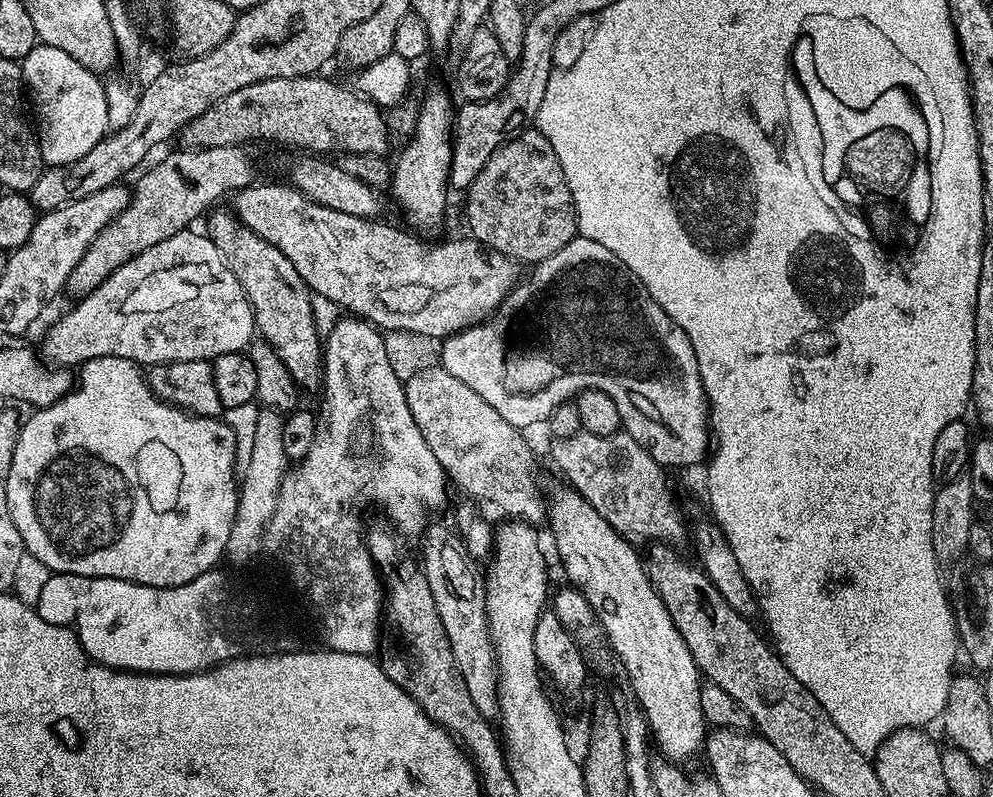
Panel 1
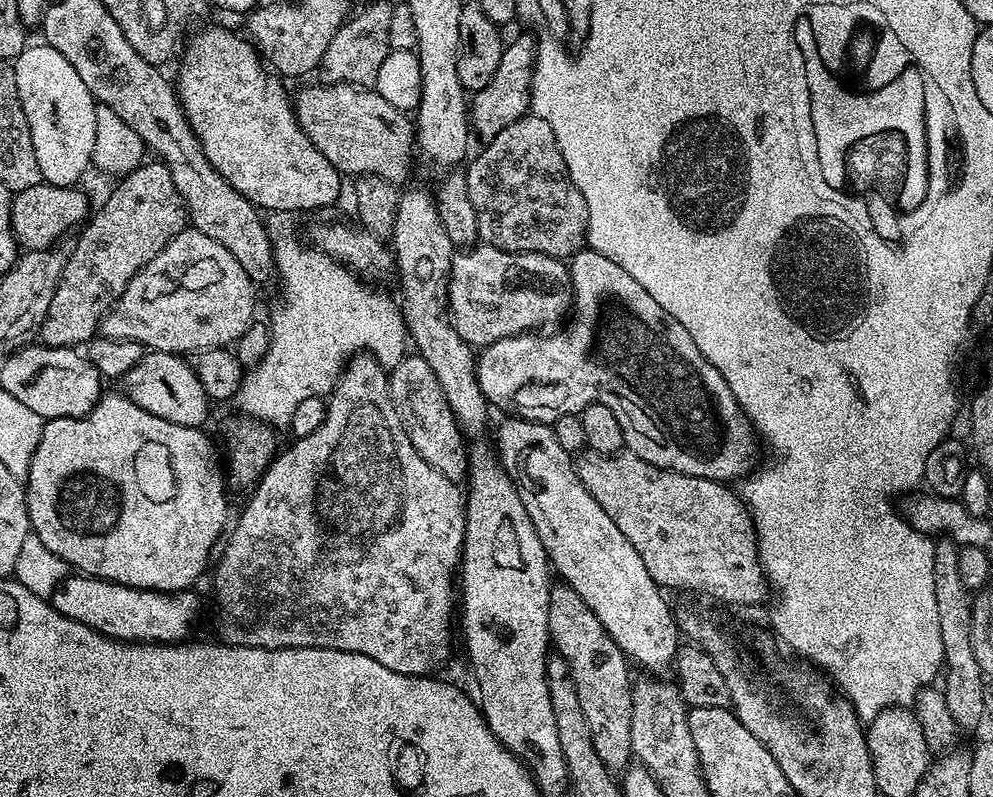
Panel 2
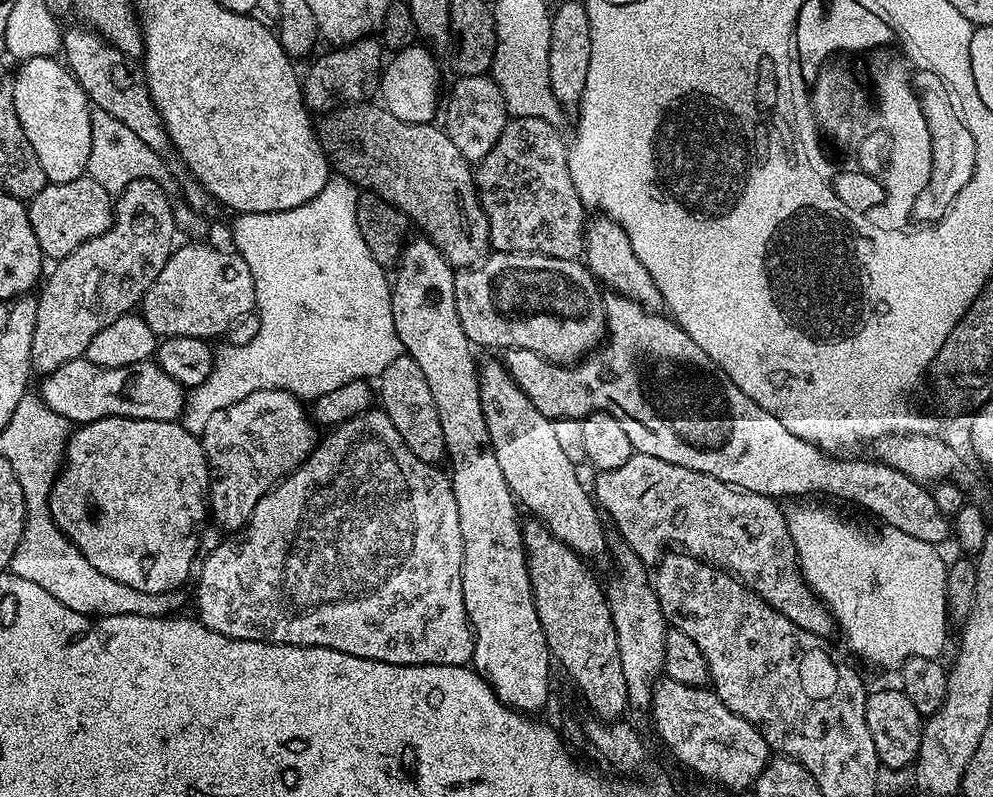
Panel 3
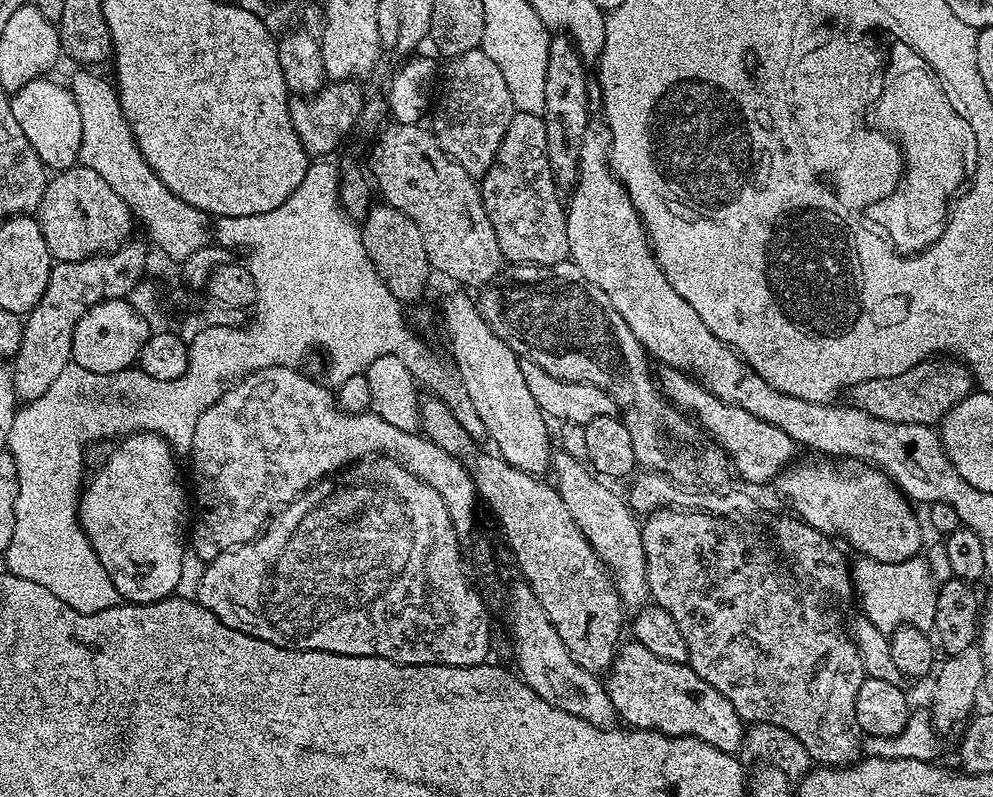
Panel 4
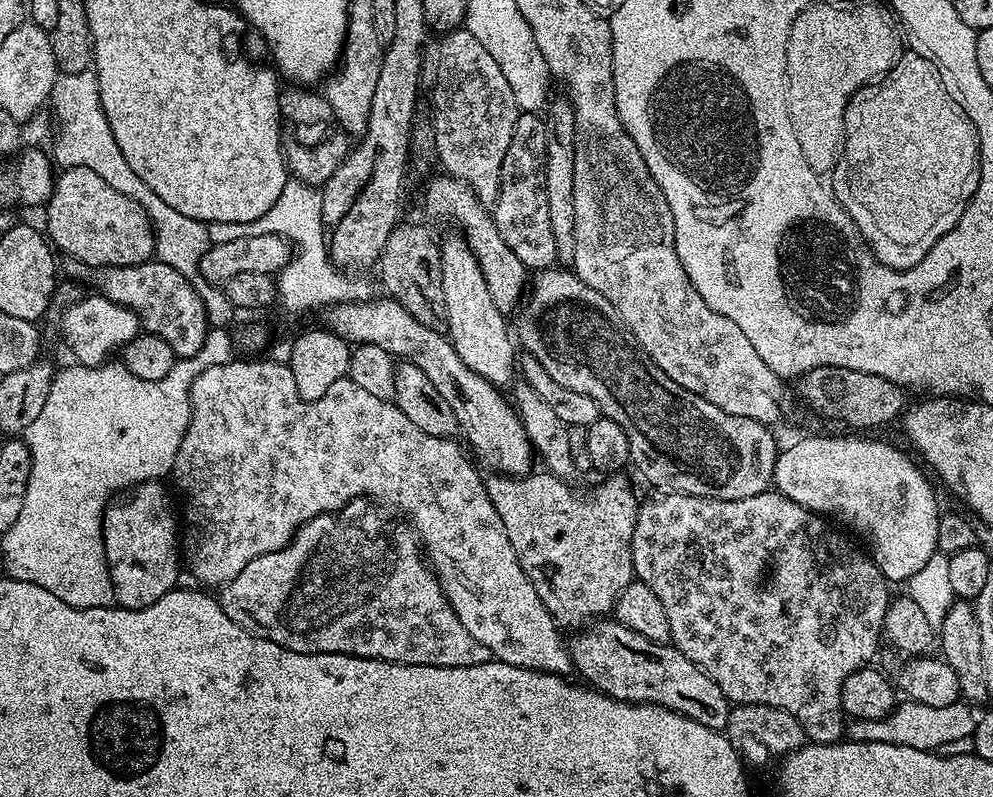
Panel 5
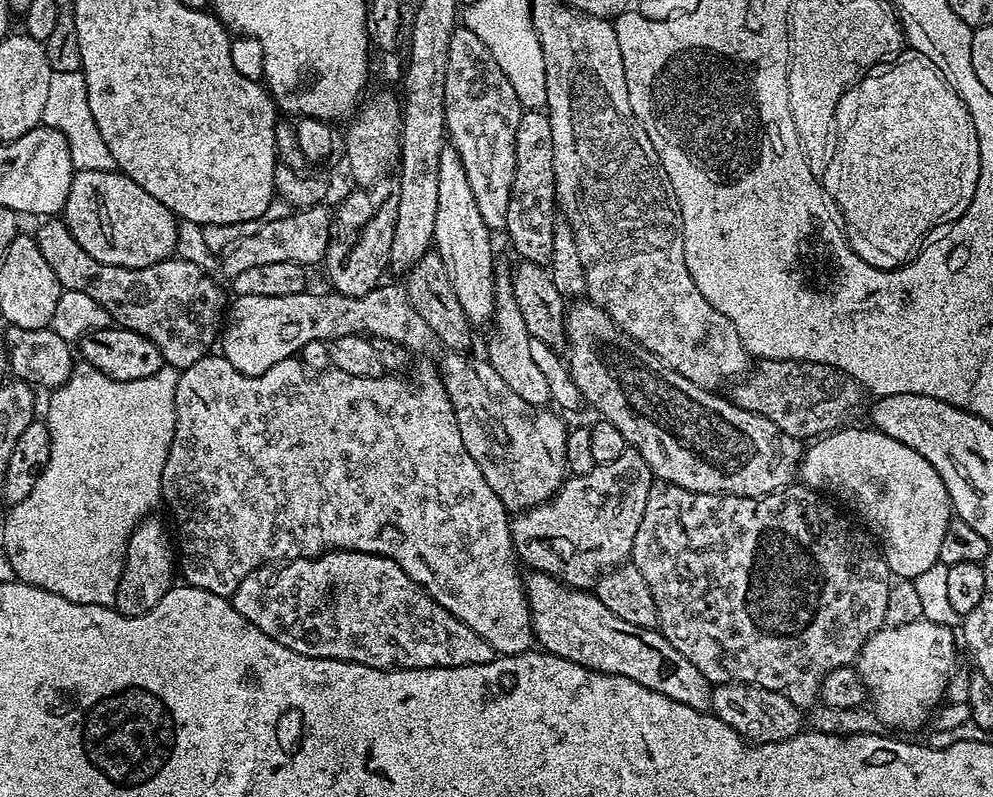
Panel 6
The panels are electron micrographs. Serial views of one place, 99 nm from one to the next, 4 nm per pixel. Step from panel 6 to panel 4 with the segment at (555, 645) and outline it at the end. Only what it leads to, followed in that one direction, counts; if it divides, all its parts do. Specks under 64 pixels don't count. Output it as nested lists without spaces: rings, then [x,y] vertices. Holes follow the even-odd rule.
[[[624,642],[619,645],[612,666],[606,673],[606,687],[610,694],[610,702],[614,702],[617,717],[627,727],[648,728],[651,732],[661,732],[667,736],[693,736],[702,742],[710,742],[723,752],[739,753],[740,745],[744,743],[746,731],[745,721],[740,719],[738,710],[730,706],[730,702],[710,682],[698,678],[694,670],[687,664],[666,662],[666,658],[658,658],[658,654],[650,654],[646,646],[635,642]]]

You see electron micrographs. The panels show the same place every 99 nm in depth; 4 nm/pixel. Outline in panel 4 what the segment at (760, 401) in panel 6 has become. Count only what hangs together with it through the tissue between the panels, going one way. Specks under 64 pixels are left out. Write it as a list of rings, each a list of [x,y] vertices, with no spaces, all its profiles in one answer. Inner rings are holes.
[[[937,354],[910,366],[910,370],[902,370],[902,374],[858,382],[847,389],[846,396],[852,399],[849,400],[851,407],[886,422],[936,426],[944,419],[945,414],[973,391],[974,381],[967,364],[951,355]]]

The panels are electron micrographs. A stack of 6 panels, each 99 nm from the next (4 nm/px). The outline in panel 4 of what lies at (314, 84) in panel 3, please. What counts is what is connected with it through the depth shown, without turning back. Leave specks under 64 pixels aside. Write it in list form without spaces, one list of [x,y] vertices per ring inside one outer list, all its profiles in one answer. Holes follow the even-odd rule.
[[[333,80],[309,96],[293,95],[288,101],[290,120],[309,157],[328,158],[360,122],[366,93],[355,80]]]

